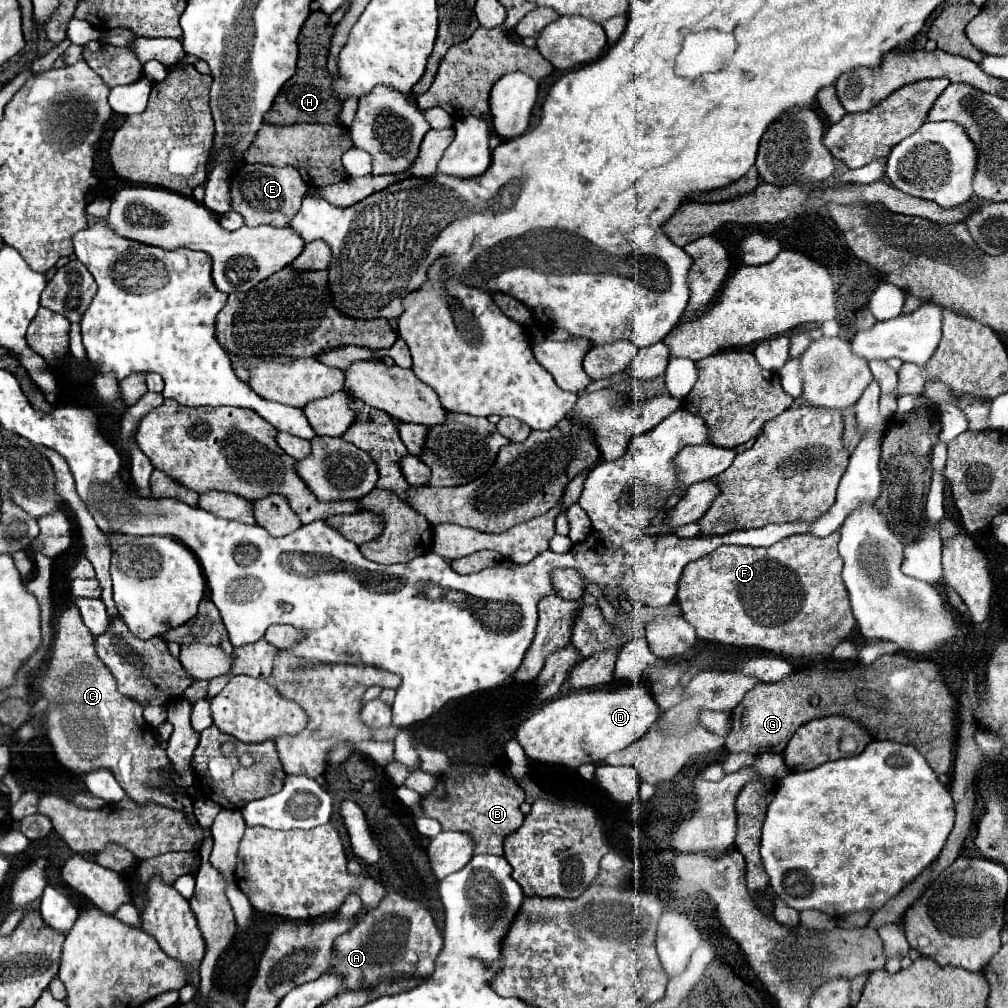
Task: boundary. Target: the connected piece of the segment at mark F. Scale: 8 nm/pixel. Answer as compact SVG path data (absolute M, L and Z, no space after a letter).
M832 533L824 539L814 535L792 535L766 549L722 545L684 569L676 593L682 617L694 625L696 635L704 641L718 641L736 647L760 647L786 659L830 657L836 645L840 645L856 625L848 591L842 581L838 541L840 535Z

